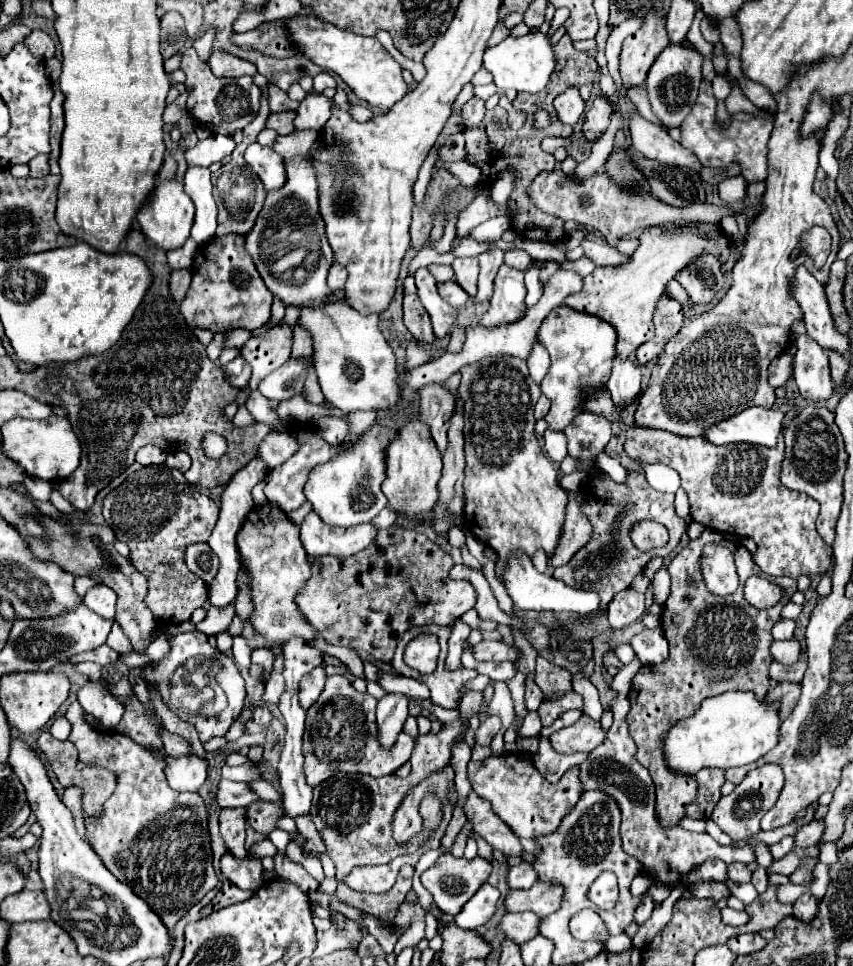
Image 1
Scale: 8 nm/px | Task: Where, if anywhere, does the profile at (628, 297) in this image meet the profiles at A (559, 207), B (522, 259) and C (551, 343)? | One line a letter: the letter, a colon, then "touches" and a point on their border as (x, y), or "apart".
A: touches (703, 223)
B: apart
C: touches (598, 318)

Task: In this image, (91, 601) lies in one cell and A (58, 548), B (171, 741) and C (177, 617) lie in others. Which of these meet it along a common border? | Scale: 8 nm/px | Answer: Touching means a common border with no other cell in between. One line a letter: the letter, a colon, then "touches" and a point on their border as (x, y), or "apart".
A: touches (116, 596)
B: apart
C: apart

